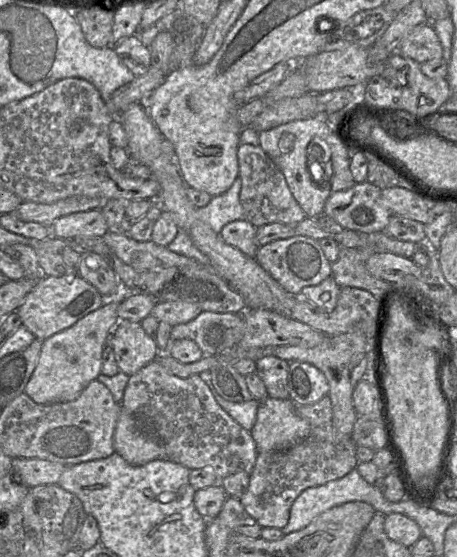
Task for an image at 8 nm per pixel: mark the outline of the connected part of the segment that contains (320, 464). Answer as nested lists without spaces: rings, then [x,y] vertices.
[[[328,395],[314,404],[296,406],[296,411],[309,421],[309,435],[285,450],[258,452],[248,489],[239,499],[261,527],[282,529],[288,523],[293,502],[305,489],[341,478],[358,465],[357,445],[351,435],[341,436],[333,427],[332,404]]]

